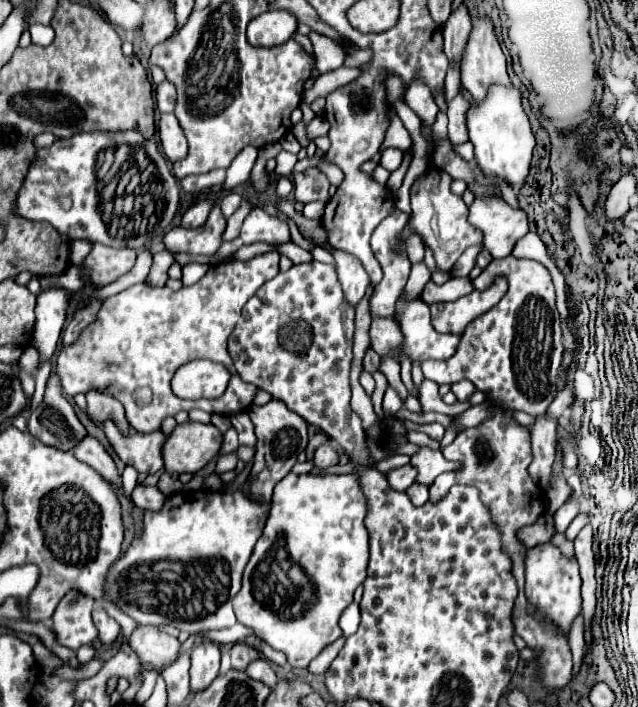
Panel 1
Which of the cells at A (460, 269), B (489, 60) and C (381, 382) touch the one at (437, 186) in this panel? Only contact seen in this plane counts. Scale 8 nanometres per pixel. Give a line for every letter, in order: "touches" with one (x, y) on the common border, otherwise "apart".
A: touches (462, 253)
B: apart
C: apart

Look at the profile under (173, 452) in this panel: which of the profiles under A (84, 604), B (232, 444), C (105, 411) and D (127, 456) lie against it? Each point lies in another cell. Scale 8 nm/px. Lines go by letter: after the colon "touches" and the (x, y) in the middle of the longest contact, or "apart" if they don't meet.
A: apart
B: touches (222, 444)
C: apart
D: touches (161, 451)

